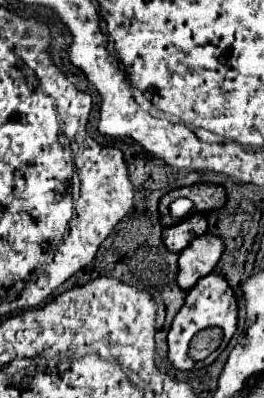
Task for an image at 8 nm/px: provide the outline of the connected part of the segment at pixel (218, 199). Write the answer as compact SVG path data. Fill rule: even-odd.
M192 184L174 192L168 192L162 200L160 200L160 208L168 210L168 206L176 200L176 198L188 198L194 204L194 212L212 212L220 206L226 204L224 200L226 190L218 184Z

